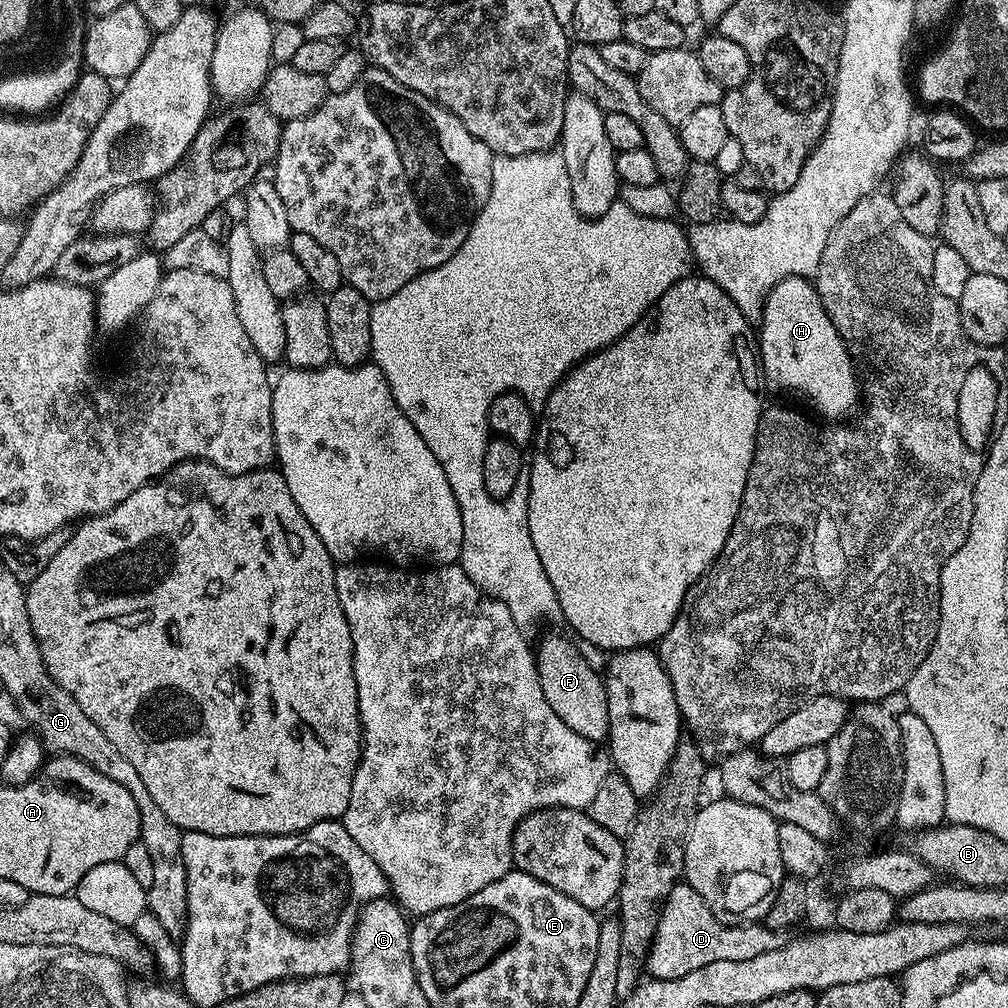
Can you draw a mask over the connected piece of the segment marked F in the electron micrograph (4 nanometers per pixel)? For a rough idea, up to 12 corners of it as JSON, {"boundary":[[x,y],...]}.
{"boundary":[[581,645],[534,648],[550,710],[582,738],[608,739],[601,673]]}

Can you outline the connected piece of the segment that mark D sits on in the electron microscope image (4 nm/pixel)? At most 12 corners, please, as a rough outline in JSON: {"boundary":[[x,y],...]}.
{"boundary":[[686,882],[660,909],[651,979],[746,961],[786,943],[767,923],[723,924]]}

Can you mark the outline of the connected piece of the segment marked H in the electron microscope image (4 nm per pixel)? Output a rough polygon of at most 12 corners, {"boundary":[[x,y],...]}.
{"boundary":[[811,279],[770,290],[758,321],[769,389],[827,416],[855,363]]}

